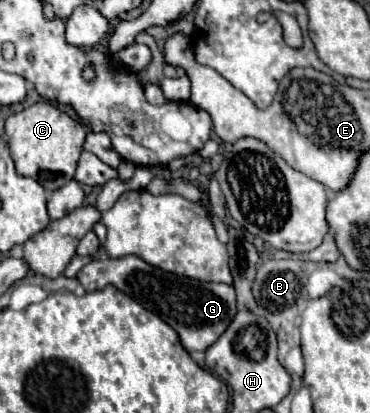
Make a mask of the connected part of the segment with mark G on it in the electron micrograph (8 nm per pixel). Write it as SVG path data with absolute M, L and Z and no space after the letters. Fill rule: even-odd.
M124 256L116 260L92 260L76 274L78 282L84 286L86 292L102 290L106 284L116 286L130 298L136 298L140 306L158 314L164 322L168 322L180 336L182 346L188 352L204 352L210 348L230 326L236 316L236 292L228 284L216 282L194 282L194 280L180 280L174 274L162 276L160 270L154 270L144 260L136 256Z

